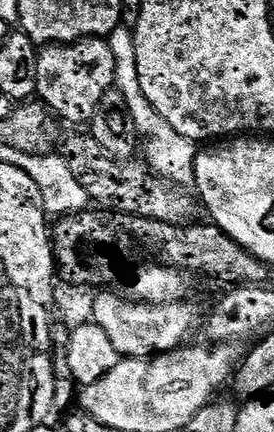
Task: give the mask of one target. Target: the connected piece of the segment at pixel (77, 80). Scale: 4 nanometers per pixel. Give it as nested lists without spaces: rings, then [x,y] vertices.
[[[84,38],[80,42],[69,43],[65,48],[46,48],[41,51],[38,59],[37,97],[46,103],[59,119],[66,122],[86,122],[90,117],[93,119],[107,101],[106,93],[113,88],[114,77],[118,74],[118,58],[108,43],[106,38]]]

